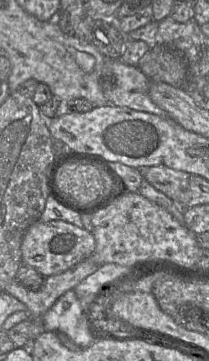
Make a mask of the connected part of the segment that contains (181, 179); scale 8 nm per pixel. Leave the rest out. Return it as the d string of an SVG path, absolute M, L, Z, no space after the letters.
M164 165L151 166L148 168L136 168L141 171L143 179L150 183L154 188L164 193L166 196L171 198L175 203L179 205L179 195L184 191L188 184L191 174L175 169L171 169Z

